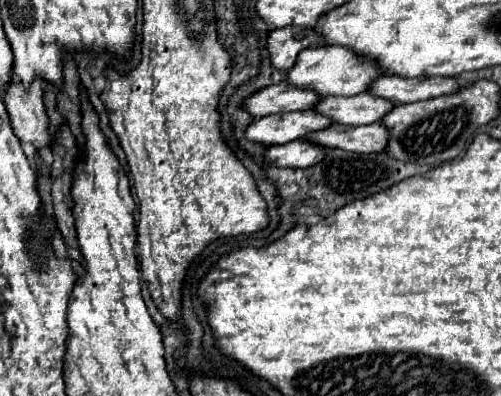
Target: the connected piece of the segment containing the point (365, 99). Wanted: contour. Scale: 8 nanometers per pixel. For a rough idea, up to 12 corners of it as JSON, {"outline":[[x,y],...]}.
{"outline":[[375,95],[323,97],[313,109],[341,125],[381,121],[393,103]]}

